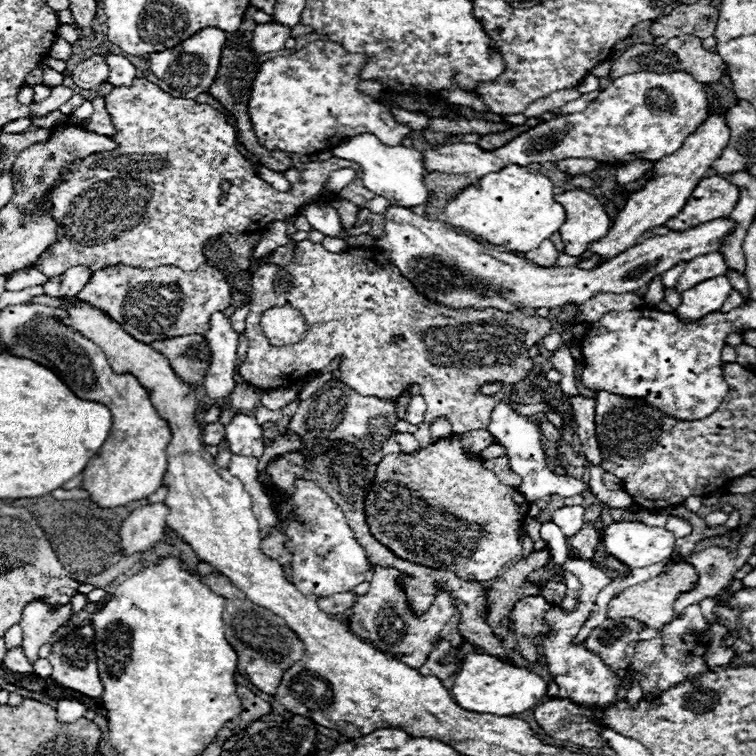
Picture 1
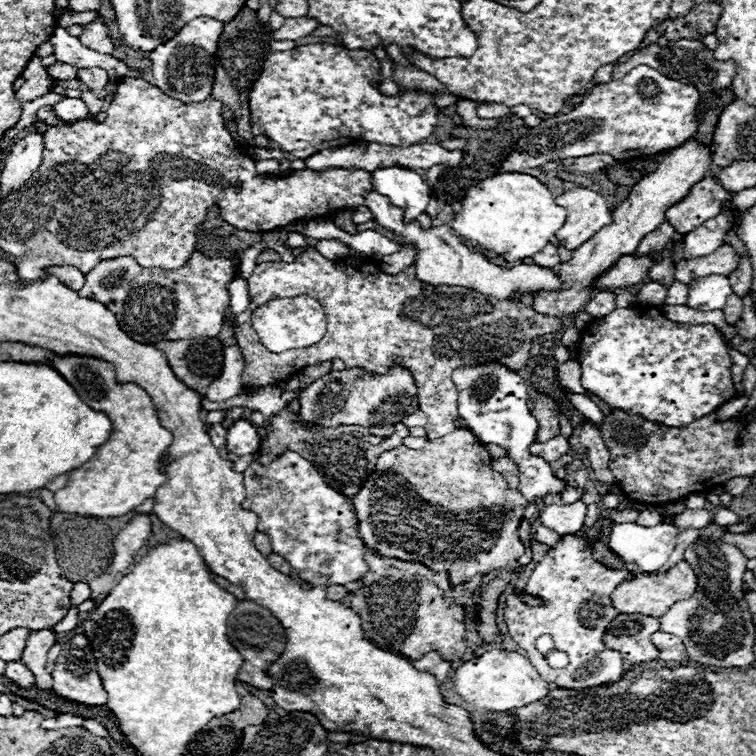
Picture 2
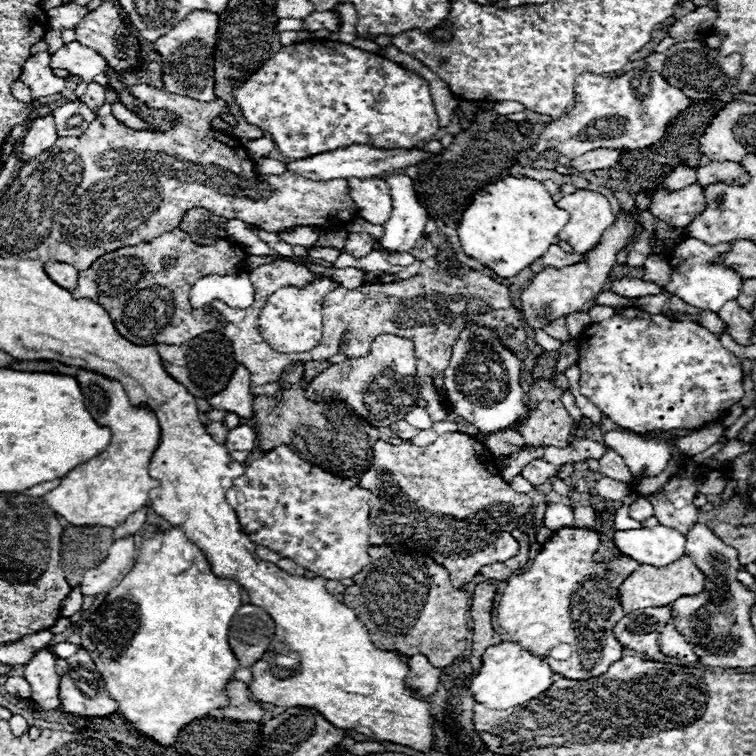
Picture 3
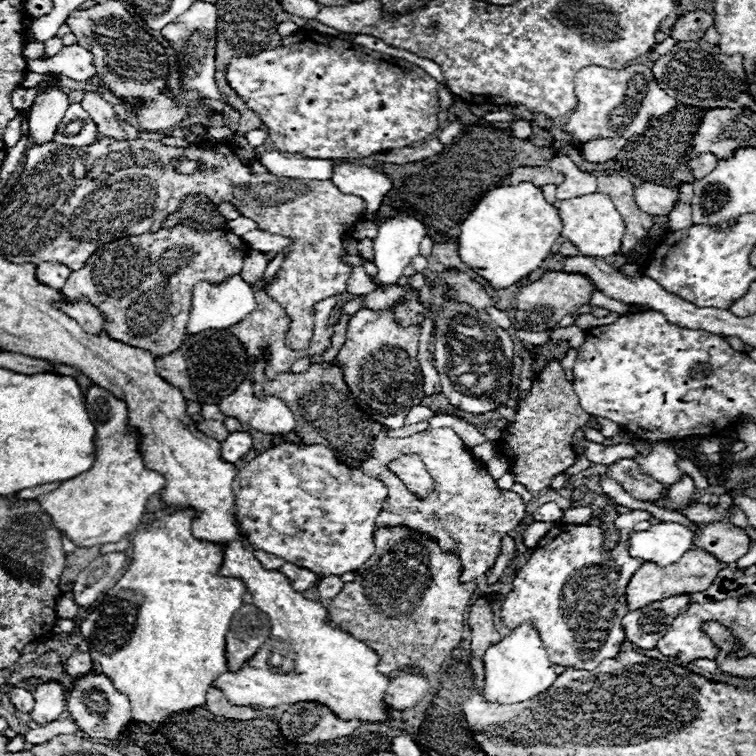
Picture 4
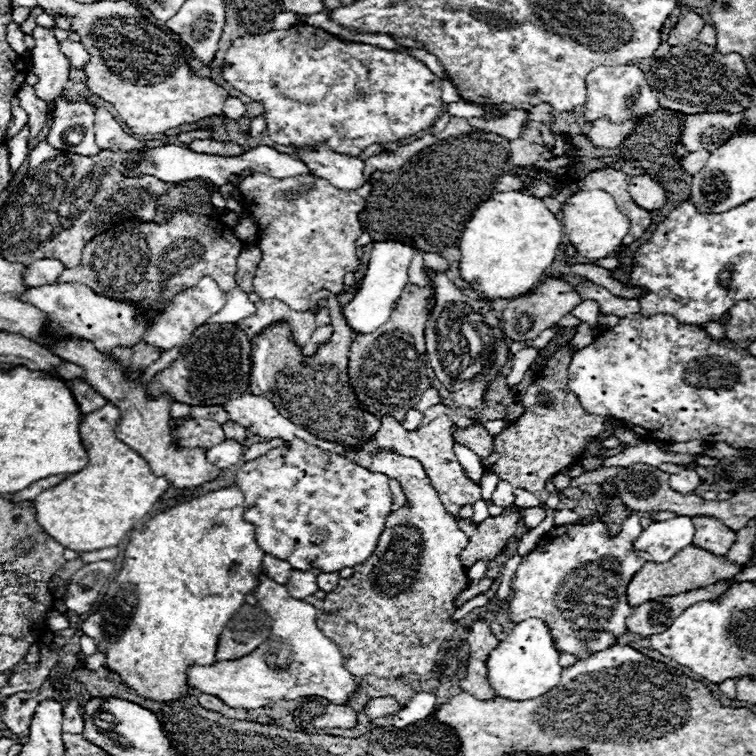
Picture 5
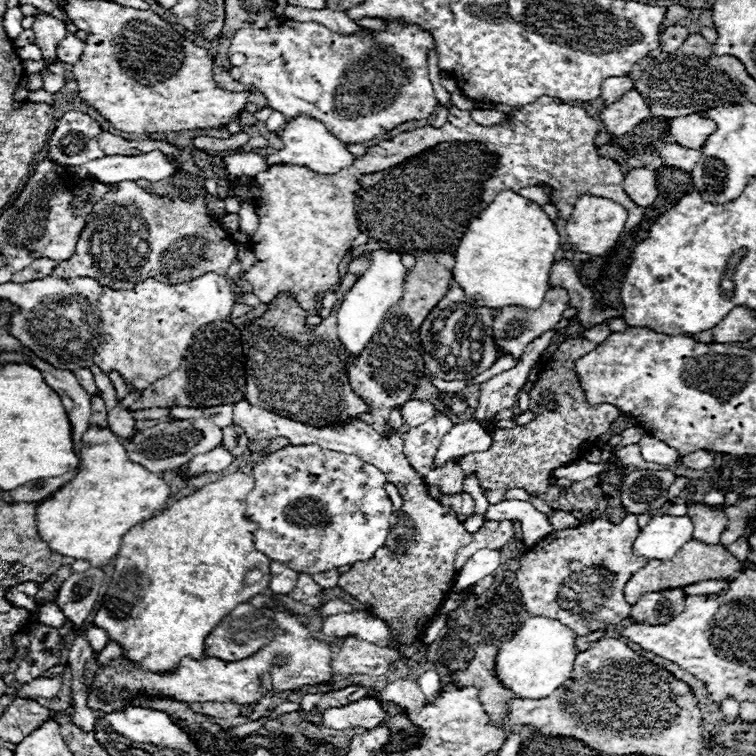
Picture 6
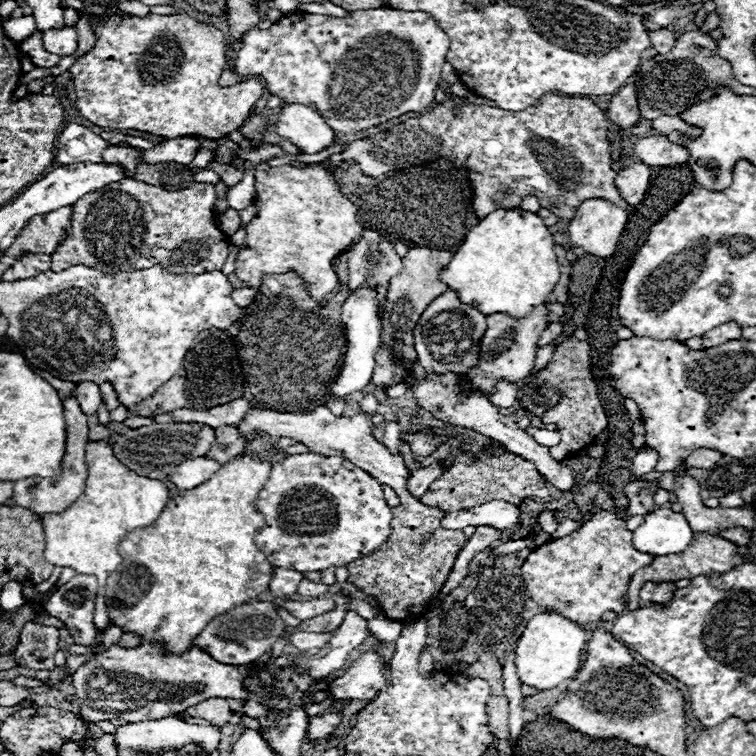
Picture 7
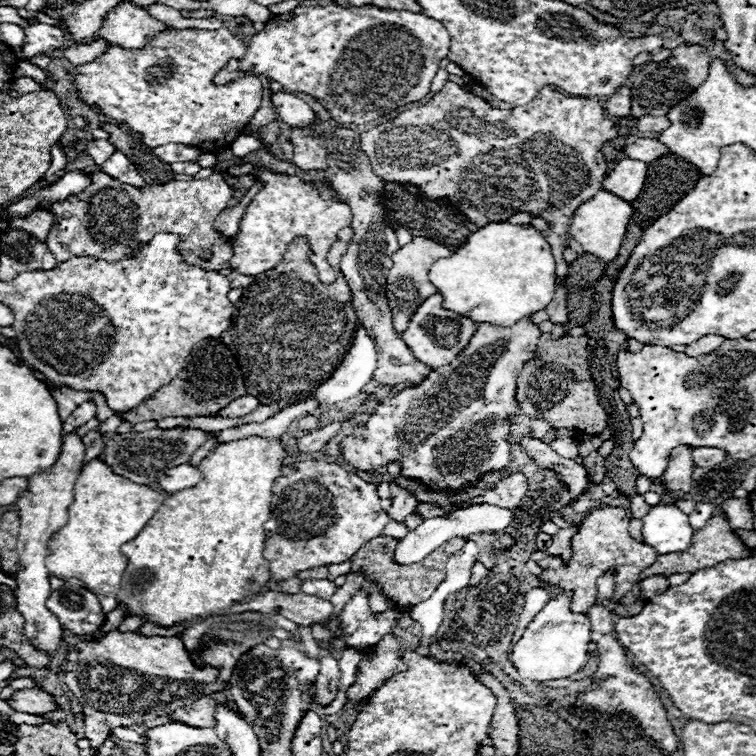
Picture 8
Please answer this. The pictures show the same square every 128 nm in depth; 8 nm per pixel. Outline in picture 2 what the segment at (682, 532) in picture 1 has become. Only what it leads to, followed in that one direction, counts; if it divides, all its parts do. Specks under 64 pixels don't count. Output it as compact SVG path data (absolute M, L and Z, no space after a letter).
M684 510L682 514L678 514L674 518L674 526L678 530L686 530L686 528L704 528L706 524L712 522L712 514L708 510Z

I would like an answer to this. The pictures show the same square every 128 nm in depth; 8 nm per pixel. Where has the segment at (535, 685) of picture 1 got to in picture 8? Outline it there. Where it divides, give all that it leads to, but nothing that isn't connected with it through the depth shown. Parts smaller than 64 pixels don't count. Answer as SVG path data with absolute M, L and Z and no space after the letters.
M570 594L550 600L525 629L522 640L514 646L510 660L520 676L536 682L568 678L586 664L586 648L590 644L590 620L586 614L570 612Z

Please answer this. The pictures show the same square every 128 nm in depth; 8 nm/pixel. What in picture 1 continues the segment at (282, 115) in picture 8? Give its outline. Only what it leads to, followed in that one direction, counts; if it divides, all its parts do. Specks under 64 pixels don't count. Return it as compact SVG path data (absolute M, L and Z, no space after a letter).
M390 206L384 214L384 236L376 242L376 248L400 268L400 272L424 294L430 302L446 304L452 308L496 308L504 312L522 308L558 308L562 304L580 304L602 292L636 292L648 286L654 276L674 268L678 262L690 262L700 254L720 252L724 236L736 228L730 218L718 218L714 222L692 226L682 232L670 232L666 236L652 236L642 244L624 250L604 266L596 270L582 268L540 268L510 252L486 250L480 242L454 232L450 226L438 220L416 216L408 208Z

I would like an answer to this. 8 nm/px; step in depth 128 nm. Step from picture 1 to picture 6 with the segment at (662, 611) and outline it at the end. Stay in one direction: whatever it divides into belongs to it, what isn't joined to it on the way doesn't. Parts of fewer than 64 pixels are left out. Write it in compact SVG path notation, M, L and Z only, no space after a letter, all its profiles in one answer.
M692 540L692 542L686 542L680 548L680 554L676 554L676 558L670 558L668 562L650 560L648 566L638 570L628 580L628 584L624 586L624 594L626 594L626 602L634 604L646 592L660 592L666 588L684 588L688 584L696 584L702 580L724 580L724 578L730 578L732 574L738 574L740 570L742 570L742 562L736 560L724 546L710 546L710 544Z

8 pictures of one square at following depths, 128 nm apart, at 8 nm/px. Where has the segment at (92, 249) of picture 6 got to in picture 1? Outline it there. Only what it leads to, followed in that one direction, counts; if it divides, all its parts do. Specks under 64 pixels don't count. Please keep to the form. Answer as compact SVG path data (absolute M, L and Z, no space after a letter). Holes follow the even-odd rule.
M310 240L296 242L294 258L288 266L262 264L252 274L252 304L246 316L246 342L248 352L240 364L242 378L256 388L288 388L302 382L310 372L324 370L336 356L344 356L339 371L339 380L359 394L378 398L394 398L404 392L406 386L418 386L418 394L426 400L426 424L432 418L446 416L452 422L454 434L484 430L492 408L512 396L512 390L532 370L528 348L538 344L550 334L552 322L540 316L528 316L522 310L512 314L500 310L452 310L446 306L428 304L420 296L410 280L386 260L380 250L374 248L352 248L340 254L328 252L322 244ZM122 264L96 270L84 290L78 294L80 300L94 304L120 322L120 326L124 326L124 330L128 330L128 334L140 342L154 342L184 334L204 334L204 330L208 330L210 314L226 310L230 306L231 296L232 287L226 278L208 264L202 264L192 272L172 266L144 270ZM292 306L300 310L308 324L304 340L288 346L272 346L260 328L262 314L270 308ZM392 336L406 336L402 344L392 344ZM488 382L500 382L502 390L494 396L484 396L482 386Z

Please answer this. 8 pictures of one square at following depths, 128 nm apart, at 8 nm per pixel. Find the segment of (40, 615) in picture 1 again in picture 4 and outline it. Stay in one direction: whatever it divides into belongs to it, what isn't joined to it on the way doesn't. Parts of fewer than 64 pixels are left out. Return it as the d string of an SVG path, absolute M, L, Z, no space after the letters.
M50 680L50 682L42 682L34 686L34 710L32 710L32 720L36 720L38 724L46 724L56 720L64 708L66 708L66 690L62 688L62 684Z

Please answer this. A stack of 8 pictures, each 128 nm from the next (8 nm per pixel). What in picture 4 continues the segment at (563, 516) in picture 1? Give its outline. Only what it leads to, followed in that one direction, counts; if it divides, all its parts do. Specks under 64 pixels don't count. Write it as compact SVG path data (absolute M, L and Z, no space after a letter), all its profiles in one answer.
M548 502L544 506L540 506L534 514L532 514L532 520L540 520L540 522L562 522L562 516L564 516L564 510L556 504L556 502Z

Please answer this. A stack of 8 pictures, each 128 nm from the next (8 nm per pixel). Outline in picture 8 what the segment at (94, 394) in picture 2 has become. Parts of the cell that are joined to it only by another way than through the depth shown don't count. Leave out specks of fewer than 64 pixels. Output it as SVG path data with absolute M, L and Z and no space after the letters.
M100 458L86 462L76 480L74 502L68 508L68 522L52 536L52 542L48 542L50 554L46 558L46 568L52 576L80 578L98 596L104 612L114 610L118 606L116 594L120 578L128 564L120 546L140 534L162 502L162 492L114 474Z

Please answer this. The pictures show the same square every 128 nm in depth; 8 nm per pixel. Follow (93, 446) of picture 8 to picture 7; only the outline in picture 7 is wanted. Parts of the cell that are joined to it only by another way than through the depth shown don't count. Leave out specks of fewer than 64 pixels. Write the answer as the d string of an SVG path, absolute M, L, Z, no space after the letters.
M96 414L90 416L90 438L92 440L110 440L110 430L98 422Z

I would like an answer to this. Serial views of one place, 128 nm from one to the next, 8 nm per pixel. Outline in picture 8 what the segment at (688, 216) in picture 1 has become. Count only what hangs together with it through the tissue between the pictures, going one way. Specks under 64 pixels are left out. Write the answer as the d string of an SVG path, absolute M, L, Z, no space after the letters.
M624 158L624 160L616 162L612 166L612 170L608 172L608 176L604 180L604 188L608 192L624 198L626 202L632 202L642 192L642 186L646 182L646 174L648 174L646 162Z

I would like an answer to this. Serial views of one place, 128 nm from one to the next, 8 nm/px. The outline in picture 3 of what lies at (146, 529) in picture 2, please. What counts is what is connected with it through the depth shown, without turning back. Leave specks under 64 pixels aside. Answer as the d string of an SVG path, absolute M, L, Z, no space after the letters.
M124 536L120 540L114 540L110 550L108 550L108 556L106 560L88 570L80 582L80 590L84 596L92 594L100 594L100 592L108 592L110 584L120 576L124 574L126 570L132 568L134 564L134 558L136 558L136 546L134 546L134 536Z

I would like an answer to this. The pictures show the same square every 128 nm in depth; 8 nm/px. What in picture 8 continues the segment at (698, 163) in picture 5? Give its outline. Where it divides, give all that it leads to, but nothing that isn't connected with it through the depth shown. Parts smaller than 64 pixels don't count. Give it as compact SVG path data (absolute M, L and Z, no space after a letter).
M638 138L634 144L624 148L624 154L632 160L642 160L646 164L670 154L668 146L658 142L658 138Z

